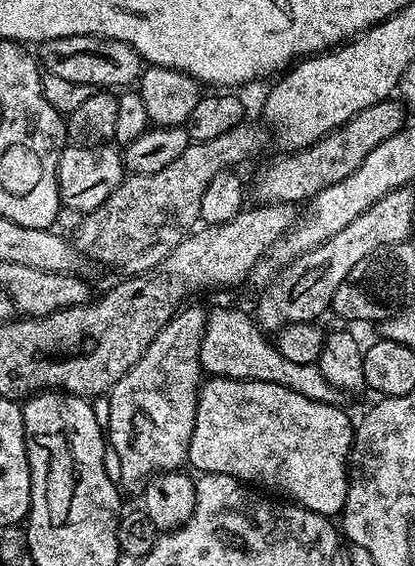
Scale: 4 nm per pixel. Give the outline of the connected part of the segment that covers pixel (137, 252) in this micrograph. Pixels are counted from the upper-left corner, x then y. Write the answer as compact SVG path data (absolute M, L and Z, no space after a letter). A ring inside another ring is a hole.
M252 120L241 122L231 132L223 132L216 140L203 140L202 142L190 141L183 153L167 168L160 172L150 174L129 174L111 192L111 196L99 208L82 217L81 223L75 229L75 245L77 250L86 259L93 262L102 262L113 270L122 270L120 273L125 276L142 274L155 264L164 260L170 252L177 247L184 238L198 225L201 216L201 205L203 204L203 192L207 192L207 184L215 180L220 170L237 168L240 162L253 158L269 142L269 134L261 126L256 126Z

